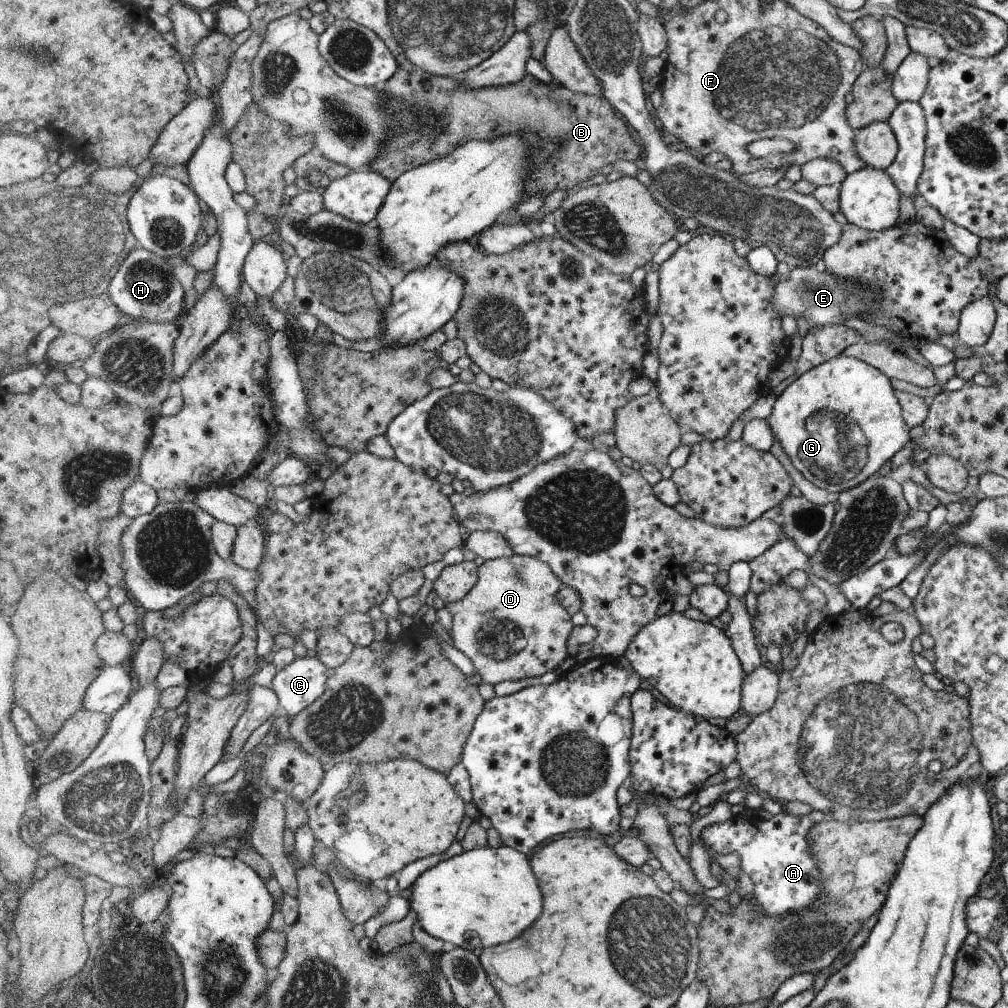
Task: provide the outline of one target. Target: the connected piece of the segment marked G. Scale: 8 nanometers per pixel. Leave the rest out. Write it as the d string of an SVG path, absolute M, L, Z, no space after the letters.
M840 354L820 366L810 368L784 390L774 402L772 413L766 420L775 438L782 444L790 462L806 480L819 488L838 495L864 482L910 444L910 428L902 420L898 396L882 371L876 370L862 359Z

